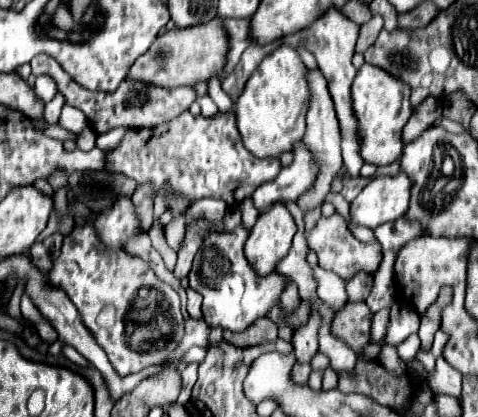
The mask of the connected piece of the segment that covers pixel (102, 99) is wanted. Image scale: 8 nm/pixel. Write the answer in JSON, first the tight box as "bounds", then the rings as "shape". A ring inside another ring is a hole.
{"bounds":[31,53,195,133],"shape":[[[39,53],[31,61],[33,75],[51,75],[55,77],[59,85],[59,93],[65,95],[67,103],[73,107],[79,107],[87,119],[89,125],[95,127],[97,133],[107,133],[115,127],[155,127],[161,125],[163,121],[171,121],[171,117],[177,117],[179,113],[187,111],[189,105],[195,101],[195,93],[191,87],[175,87],[175,89],[163,89],[155,85],[143,85],[143,83],[133,83],[133,81],[123,81],[117,91],[105,93],[105,91],[89,91],[81,87],[77,81],[73,81],[71,75],[65,73],[65,69],[49,55]]]}

